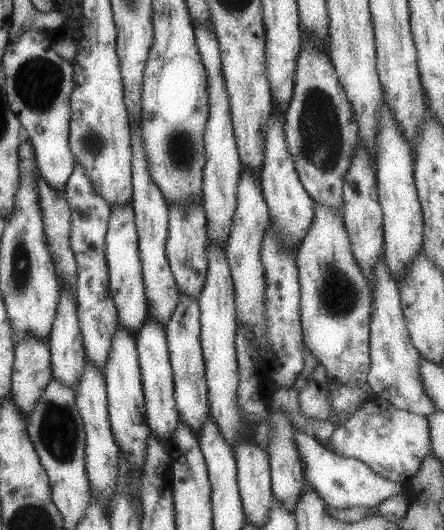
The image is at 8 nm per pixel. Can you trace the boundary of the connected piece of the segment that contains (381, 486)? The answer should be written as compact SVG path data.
M295 431L293 442L295 442L295 450L299 456L305 480L325 500L325 505L329 508L335 510L352 507L375 509L383 500L395 494L401 494L405 490L405 486L375 475L375 472L372 472L359 460L333 454L323 445L317 443L315 438L311 438L307 434Z

